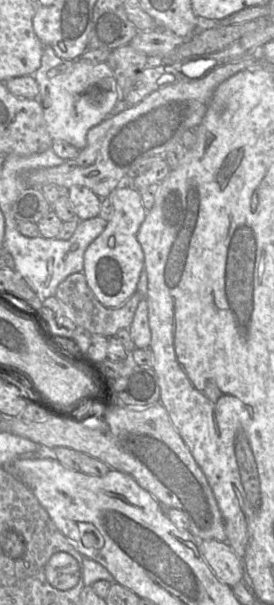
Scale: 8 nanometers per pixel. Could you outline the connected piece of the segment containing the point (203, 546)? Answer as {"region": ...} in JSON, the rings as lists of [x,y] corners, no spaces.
{"region":[[[198,540],[199,551],[215,576],[234,587],[243,580],[243,569],[232,547],[227,542]]]}

